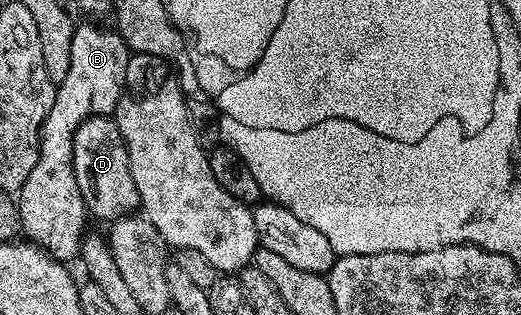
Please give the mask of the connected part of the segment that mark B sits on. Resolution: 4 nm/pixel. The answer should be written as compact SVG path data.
M81 22L77 25L71 46L71 70L67 72L67 78L56 85L55 102L41 128L41 157L19 193L24 235L29 235L26 237L54 260L62 262L76 261L80 257L81 242L87 235L87 209L73 165L73 139L77 127L91 116L116 113L117 103L127 91L125 79L131 49L120 32L112 27L100 28L97 24L100 23Z

